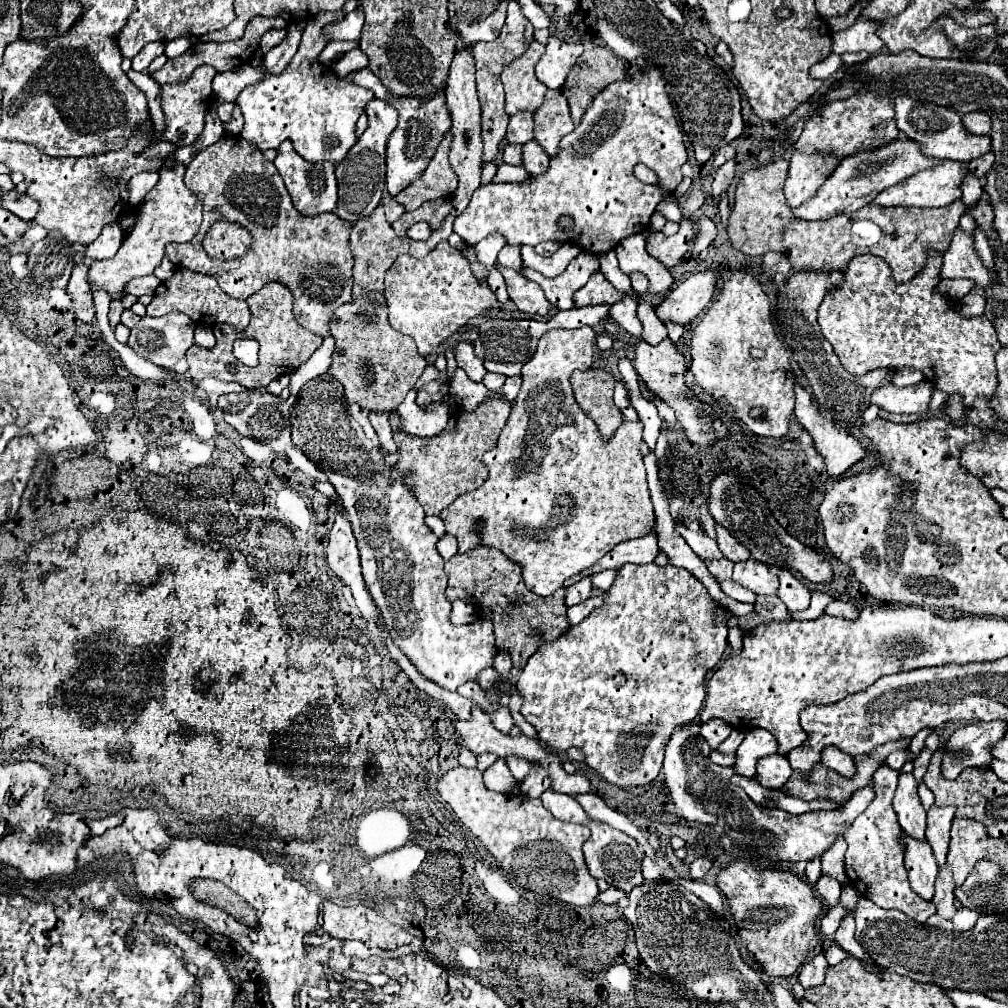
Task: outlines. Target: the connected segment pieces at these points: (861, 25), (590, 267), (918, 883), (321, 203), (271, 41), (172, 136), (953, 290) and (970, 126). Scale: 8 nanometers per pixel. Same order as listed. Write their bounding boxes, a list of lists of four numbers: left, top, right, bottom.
[[833,18,883,54],[523,252,597,308],[901,832,937,900],[263,140,337,216],[259,28,287,54],[161,66,217,146],[937,279,974,302],[963,112,991,134]]

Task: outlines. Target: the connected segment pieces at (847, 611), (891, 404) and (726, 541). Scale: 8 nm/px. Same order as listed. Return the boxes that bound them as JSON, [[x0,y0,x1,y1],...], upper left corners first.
[[825,600,859,620],[871,380,935,414],[715,526,751,562]]

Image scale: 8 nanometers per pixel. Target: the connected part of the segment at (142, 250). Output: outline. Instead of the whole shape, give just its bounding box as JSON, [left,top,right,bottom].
[89,164,201,300]

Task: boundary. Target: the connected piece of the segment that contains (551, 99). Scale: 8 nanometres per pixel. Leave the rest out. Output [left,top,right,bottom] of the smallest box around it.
[535,90,573,158]

